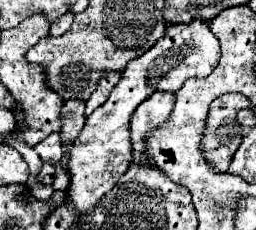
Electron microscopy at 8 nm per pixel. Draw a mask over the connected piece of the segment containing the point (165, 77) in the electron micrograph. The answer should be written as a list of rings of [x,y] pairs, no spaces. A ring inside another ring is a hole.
[[[195,18],[189,24],[169,26],[167,34],[153,48],[149,48],[143,56],[127,64],[119,84],[111,90],[107,102],[87,118],[79,138],[73,142],[69,160],[71,184],[65,194],[67,202],[75,210],[79,212],[93,210],[99,198],[107,194],[107,190],[111,190],[115,182],[125,174],[133,158],[129,140],[129,118],[135,112],[135,108],[155,90],[177,92],[187,78],[209,76],[219,62],[219,52],[221,52],[219,40],[211,32],[209,24],[201,18]]]

